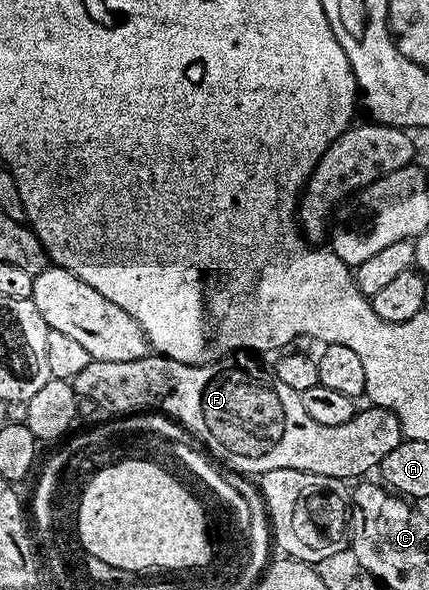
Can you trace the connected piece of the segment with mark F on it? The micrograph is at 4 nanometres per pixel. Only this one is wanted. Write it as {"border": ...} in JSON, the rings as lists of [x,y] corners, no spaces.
{"border":[[[156,353],[135,361],[94,359],[71,382],[82,400],[105,403],[107,410],[117,411],[113,413],[148,409],[176,420],[228,470],[244,477],[259,477],[271,469],[299,469],[357,481],[372,467],[380,468],[383,457],[401,443],[401,422],[382,407],[366,406],[343,425],[319,425],[303,409],[301,392],[278,383],[253,359],[249,353],[216,363],[184,363]]]}

